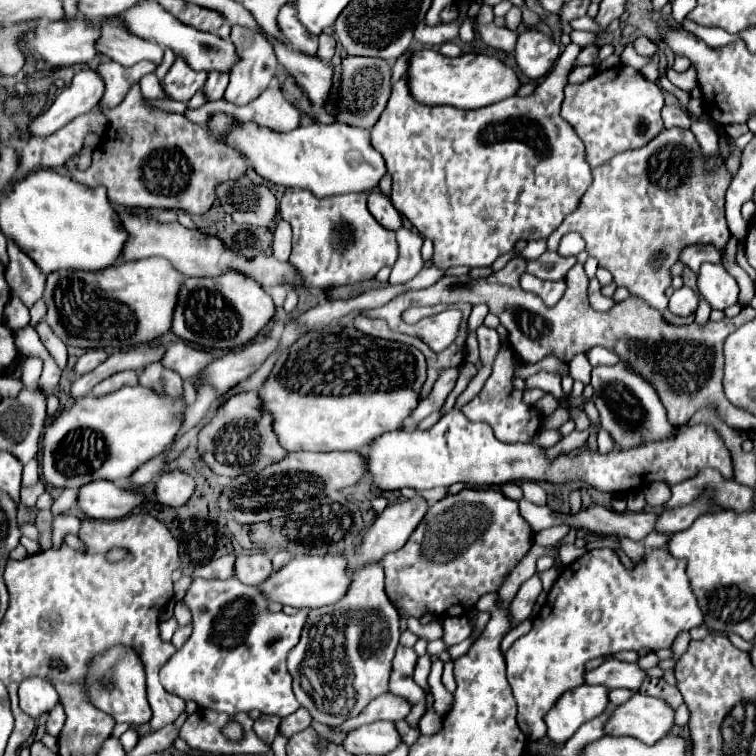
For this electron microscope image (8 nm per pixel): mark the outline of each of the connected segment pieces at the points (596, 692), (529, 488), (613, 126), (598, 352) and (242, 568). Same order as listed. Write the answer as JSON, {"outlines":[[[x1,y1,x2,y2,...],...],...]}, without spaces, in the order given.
{"outlines":[[[583,684,569,690,559,698,559,702,547,712,547,736,555,744,565,744,581,724,599,716,609,704,609,688]],[[521,482,521,488,523,488,525,498,527,498,529,502,535,502,535,504,539,504,539,506,545,504,547,494,545,494,545,490,541,488,541,484,537,484,537,482]],[[617,64,609,70,593,74,583,84,567,84,561,116,575,128,587,148,587,160,593,168,607,164,615,154,635,150,651,142,661,130,663,90,649,82,639,70]],[[591,348,587,352,587,358,591,362,591,366,599,366,599,364,615,364,619,362,619,356,615,352,609,352,607,348]],[[251,554,235,558,235,578,243,584,259,586,271,576,271,558,267,554]]]}

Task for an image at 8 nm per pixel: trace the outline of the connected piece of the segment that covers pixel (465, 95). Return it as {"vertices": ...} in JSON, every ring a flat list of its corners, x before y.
{"vertices":[[419,50,411,58,407,74,415,98,429,106,451,104,455,108,483,108,503,98,515,96,521,86,511,66,487,54,461,54,457,58,449,58,435,50]]}

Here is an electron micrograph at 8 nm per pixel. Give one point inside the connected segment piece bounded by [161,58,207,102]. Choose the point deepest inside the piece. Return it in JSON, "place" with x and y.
{"place":[181,82]}

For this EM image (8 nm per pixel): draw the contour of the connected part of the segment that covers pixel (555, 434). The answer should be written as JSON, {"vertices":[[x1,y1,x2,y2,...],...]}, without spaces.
{"vertices":[[540,430,539,434,537,434,531,442,533,442,533,444,539,444,539,446,543,446,543,448,551,448,551,446,555,446,561,438,563,438,563,436,559,434,559,430]]}

